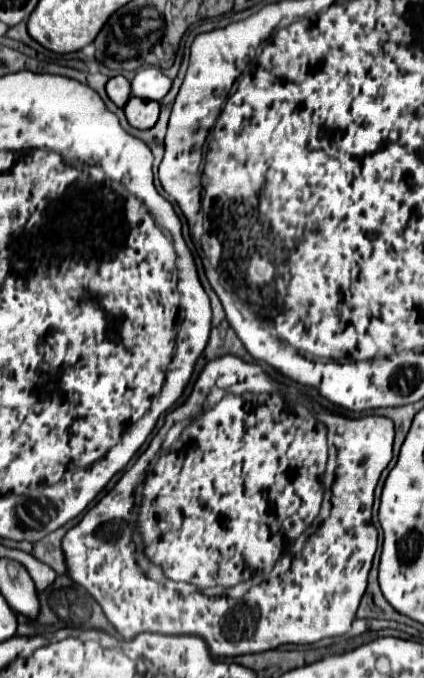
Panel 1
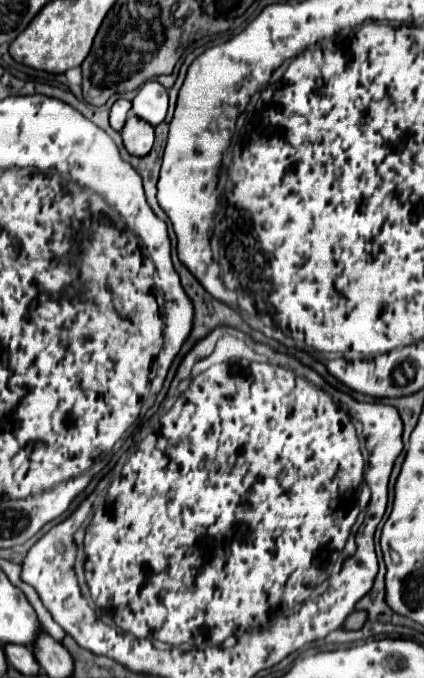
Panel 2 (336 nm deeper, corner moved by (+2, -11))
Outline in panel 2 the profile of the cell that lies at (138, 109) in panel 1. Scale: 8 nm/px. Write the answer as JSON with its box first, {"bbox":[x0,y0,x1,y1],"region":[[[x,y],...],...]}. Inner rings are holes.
{"bbox":[120,116,154,156],"region":[[[130,116],[120,134],[122,134],[126,150],[130,154],[134,154],[134,156],[148,154],[152,144],[154,144],[154,128],[152,128],[152,124],[148,124],[146,120],[142,120],[138,116]]]}

